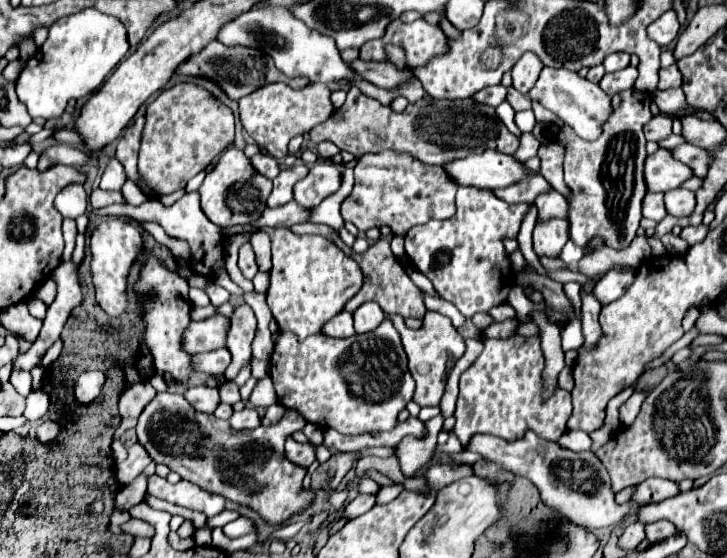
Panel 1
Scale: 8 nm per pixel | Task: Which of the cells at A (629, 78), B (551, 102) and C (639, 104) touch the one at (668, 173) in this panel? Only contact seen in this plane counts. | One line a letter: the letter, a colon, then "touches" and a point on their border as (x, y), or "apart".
A: apart
B: apart
C: touches (643, 174)

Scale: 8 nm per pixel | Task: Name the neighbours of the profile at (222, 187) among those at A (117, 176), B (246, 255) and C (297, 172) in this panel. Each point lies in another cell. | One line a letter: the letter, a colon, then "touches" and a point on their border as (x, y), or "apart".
A: apart
B: apart
C: touches (269, 194)

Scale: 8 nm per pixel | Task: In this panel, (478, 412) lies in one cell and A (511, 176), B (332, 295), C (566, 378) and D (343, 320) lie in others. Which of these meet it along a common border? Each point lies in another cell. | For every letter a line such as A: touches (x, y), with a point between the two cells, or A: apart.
A: apart
B: apart
C: touches (564, 388)
D: apart

